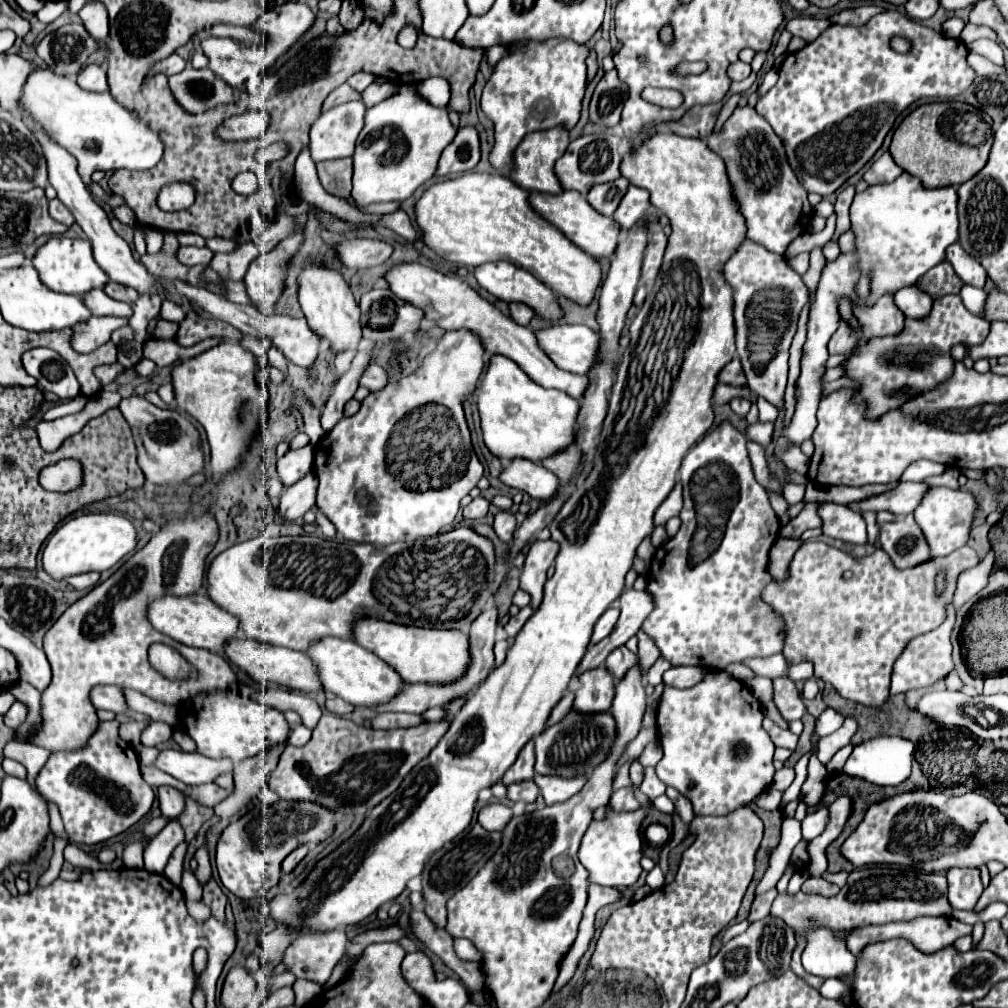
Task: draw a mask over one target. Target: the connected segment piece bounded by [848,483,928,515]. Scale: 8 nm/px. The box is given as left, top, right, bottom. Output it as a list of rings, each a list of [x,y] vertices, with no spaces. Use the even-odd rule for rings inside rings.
[[[902,483],[896,489],[890,489],[880,495],[872,495],[864,501],[850,503],[848,509],[856,513],[866,513],[866,511],[890,511],[894,515],[908,515],[912,509],[916,509],[916,501],[920,501],[920,493],[924,493],[928,485],[924,483]]]

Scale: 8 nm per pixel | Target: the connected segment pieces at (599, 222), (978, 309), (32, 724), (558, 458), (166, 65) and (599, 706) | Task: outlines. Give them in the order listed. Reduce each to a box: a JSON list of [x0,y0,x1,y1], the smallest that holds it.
[[528,191,620,257],[960,285,986,315],[10,681,40,735],[540,443,580,481],[150,53,186,75],[572,669,614,713]]

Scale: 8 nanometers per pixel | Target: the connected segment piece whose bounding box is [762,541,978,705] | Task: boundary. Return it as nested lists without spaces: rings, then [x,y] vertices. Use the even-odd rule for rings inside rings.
[[[822,541],[802,543],[790,561],[788,577],[766,585],[766,589],[762,591],[762,599],[780,617],[784,617],[786,635],[782,655],[790,665],[796,665],[800,661],[812,661],[814,677],[822,679],[824,683],[830,683],[842,697],[864,705],[882,705],[890,697],[890,673],[894,661],[902,655],[902,651],[914,637],[934,631],[944,621],[944,605],[954,595],[956,577],[964,569],[974,565],[978,565],[978,557],[976,551],[970,547],[960,547],[948,557],[942,557],[938,561],[926,561],[912,569],[900,571],[894,569],[892,561],[888,561],[888,555],[882,549],[876,549],[872,555],[866,555],[862,559],[856,559]],[[942,569],[946,571],[946,591],[942,593],[942,597],[936,597],[934,579],[936,573]],[[844,571],[852,571],[852,577],[844,579]]]

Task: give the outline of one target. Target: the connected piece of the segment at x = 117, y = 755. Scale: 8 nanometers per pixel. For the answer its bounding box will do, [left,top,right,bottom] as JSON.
[34,721,154,845]

